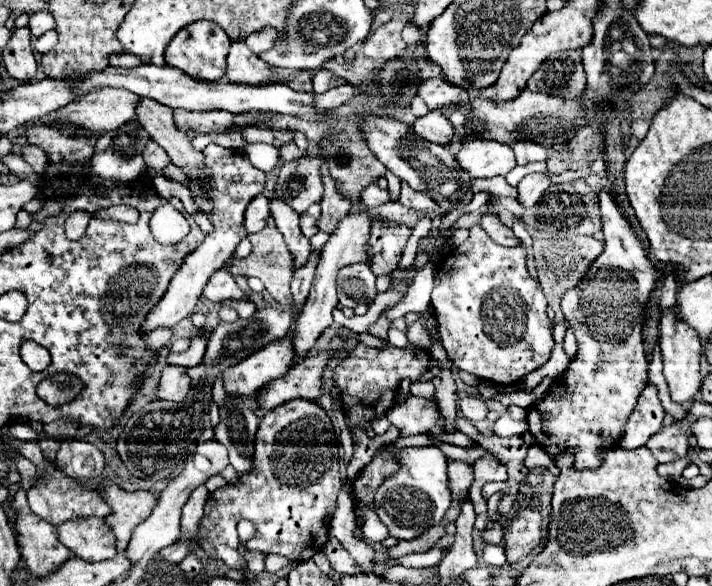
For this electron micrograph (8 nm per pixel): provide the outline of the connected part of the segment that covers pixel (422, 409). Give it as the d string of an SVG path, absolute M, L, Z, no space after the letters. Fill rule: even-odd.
M411 396L401 404L395 404L387 412L387 420L391 426L399 428L401 438L415 436L415 434L427 434L439 420L439 412L435 406L435 400L425 400Z

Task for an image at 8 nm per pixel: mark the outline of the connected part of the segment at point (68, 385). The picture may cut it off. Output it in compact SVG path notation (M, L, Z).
M51 374L37 386L37 394L47 404L61 406L61 404L73 400L81 388L83 388L83 384L71 374Z

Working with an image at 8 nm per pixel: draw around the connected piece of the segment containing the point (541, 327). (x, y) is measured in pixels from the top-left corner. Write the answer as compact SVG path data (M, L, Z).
M473 224L469 228L469 238L441 260L433 280L431 310L437 320L439 340L455 366L493 384L507 386L541 368L549 360L555 344L553 326L547 318L545 294L527 268L527 246L519 240L517 246L503 248L495 244L479 224Z

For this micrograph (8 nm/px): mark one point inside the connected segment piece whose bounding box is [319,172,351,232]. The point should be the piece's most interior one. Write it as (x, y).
(334, 206)

